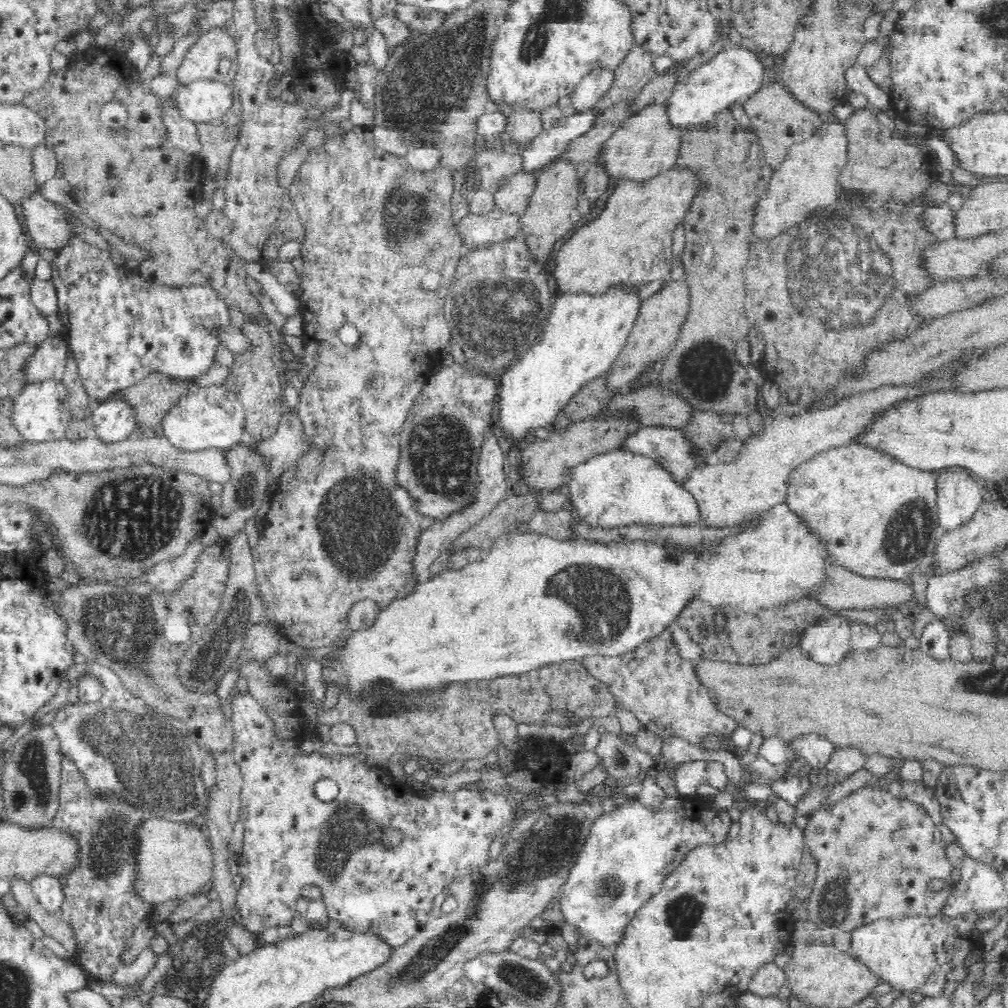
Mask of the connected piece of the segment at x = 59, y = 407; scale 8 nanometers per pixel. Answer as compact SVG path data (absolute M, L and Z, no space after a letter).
M48 379L24 385L19 395L13 399L12 404L10 418L26 441L46 443L65 438L67 424L71 416L71 405L67 389L61 380Z

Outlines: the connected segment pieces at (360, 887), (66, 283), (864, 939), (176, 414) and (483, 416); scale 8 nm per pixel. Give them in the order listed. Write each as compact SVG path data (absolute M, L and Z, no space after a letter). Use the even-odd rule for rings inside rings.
M238 692L232 696L230 702L232 709L232 722L235 730L235 752L237 764L243 774L244 784L240 792L242 801L240 822L244 826L243 832L243 846L242 852L238 854L241 861L240 876L242 877L242 884L240 890L236 891L236 900L233 904L233 910L236 910L240 916L236 919L242 928L251 931L253 934L261 934L268 928L277 926L288 926L291 924L292 918L296 912L296 900L301 897L300 891L304 886L318 887L321 892L321 900L324 901L327 908L327 914L340 921L344 921L344 925L348 929L358 929L358 931L372 931L380 933L388 943L392 943L394 948L403 945L411 936L414 936L424 925L430 920L433 915L434 896L442 894L444 888L450 888L451 884L456 883L461 878L479 872L490 860L490 846L494 842L494 837L498 829L502 830L502 826L506 825L512 816L512 806L507 800L506 796L502 794L492 794L486 788L482 788L482 784L470 784L468 788L457 787L453 783L436 786L436 791L432 792L430 796L418 796L414 790L410 790L410 786L406 788L406 796L402 794L398 802L400 806L396 806L394 800L398 800L396 796L400 792L392 792L392 786L384 790L384 776L389 776L391 780L395 780L388 768L382 766L378 767L377 763L371 763L364 756L343 756L343 755L329 755L322 756L319 752L311 754L299 755L299 746L297 743L284 743L276 737L273 730L273 724L267 717L265 710L256 704L256 701L246 692ZM324 779L334 780L338 783L338 796L332 802L322 802L316 798L314 793L314 784L319 780Z
M79 237L72 238L70 244L57 253L56 260L51 262L51 279L59 301L58 315L70 337L69 348L78 363L79 377L91 401L104 400L112 392L129 388L156 369L170 377L188 379L196 386L200 376L214 366L214 356L221 345L214 330L230 325L229 302L214 288L152 286L140 275L134 276L114 264L106 249L90 245Z
M968 914L968 934L966 930L958 930L958 922L945 915L923 916L923 917L902 917L902 918L884 918L869 922L853 928L852 942L847 951L852 960L861 960L868 965L872 972L876 972L876 977L881 982L887 982L892 991L900 991L901 994L920 993L924 997L944 996L950 998L954 989L964 980L968 972L968 954L982 947L981 936L972 933L972 922L974 914Z
M210 385L204 388L192 388L168 414L164 422L166 436L172 436L172 444L184 451L199 451L204 448L220 449L230 448L247 438L246 409L234 392L224 390L221 385Z
M458 359L451 366L440 367L414 400L399 436L400 464L396 468L396 478L416 500L421 515L434 520L443 519L467 505L474 496L476 485L480 483L477 480L476 465L485 433L492 428L497 385L496 373L484 372L483 375L478 375L473 368L470 370L462 367Z

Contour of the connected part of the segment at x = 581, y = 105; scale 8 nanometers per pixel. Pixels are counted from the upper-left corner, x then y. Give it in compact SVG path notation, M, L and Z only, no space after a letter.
M608 67L593 68L574 88L571 102L578 112L586 112L610 90L614 71Z

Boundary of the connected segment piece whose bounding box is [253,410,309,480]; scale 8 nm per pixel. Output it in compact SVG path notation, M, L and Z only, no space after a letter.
M295 410L284 412L280 417L276 432L267 439L253 442L256 451L266 455L272 478L280 478L280 474L286 472L295 464L298 457L301 457L309 448L307 440L303 439L304 432L300 419Z

